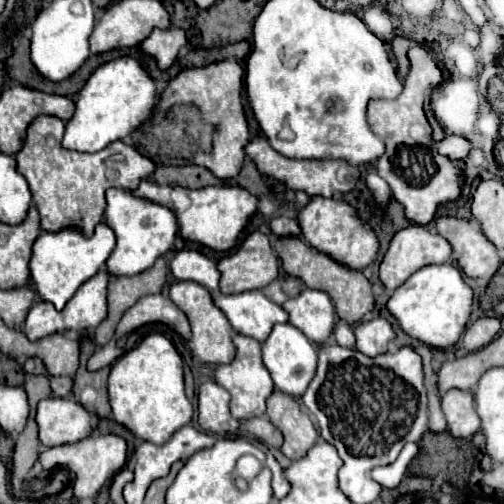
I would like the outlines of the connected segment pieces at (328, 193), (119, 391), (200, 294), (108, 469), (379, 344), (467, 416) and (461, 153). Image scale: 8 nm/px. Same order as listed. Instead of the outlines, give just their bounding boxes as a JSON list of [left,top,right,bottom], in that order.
[[246,136,360,198],[108,334,194,444],[170,282,236,364],[40,434,128,498],[354,316,396,356],[442,390,480,438],[438,136,472,160]]

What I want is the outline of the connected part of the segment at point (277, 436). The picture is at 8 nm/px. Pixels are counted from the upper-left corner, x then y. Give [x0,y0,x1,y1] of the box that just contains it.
[246,416,282,448]

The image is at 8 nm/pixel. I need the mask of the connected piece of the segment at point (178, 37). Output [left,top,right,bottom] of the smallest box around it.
[142,26,186,70]

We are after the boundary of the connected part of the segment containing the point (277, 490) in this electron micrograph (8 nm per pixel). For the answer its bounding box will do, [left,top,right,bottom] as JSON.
[272,458,290,498]

